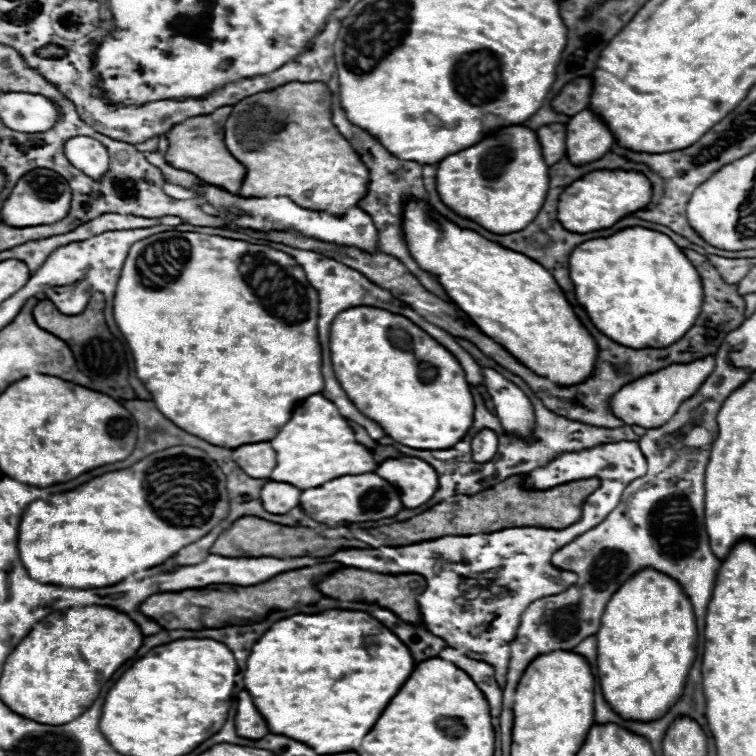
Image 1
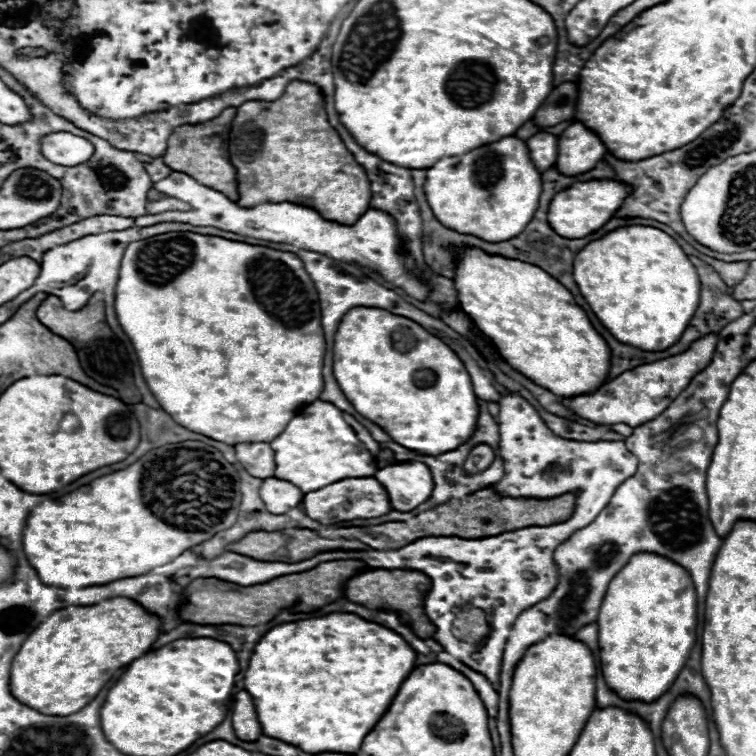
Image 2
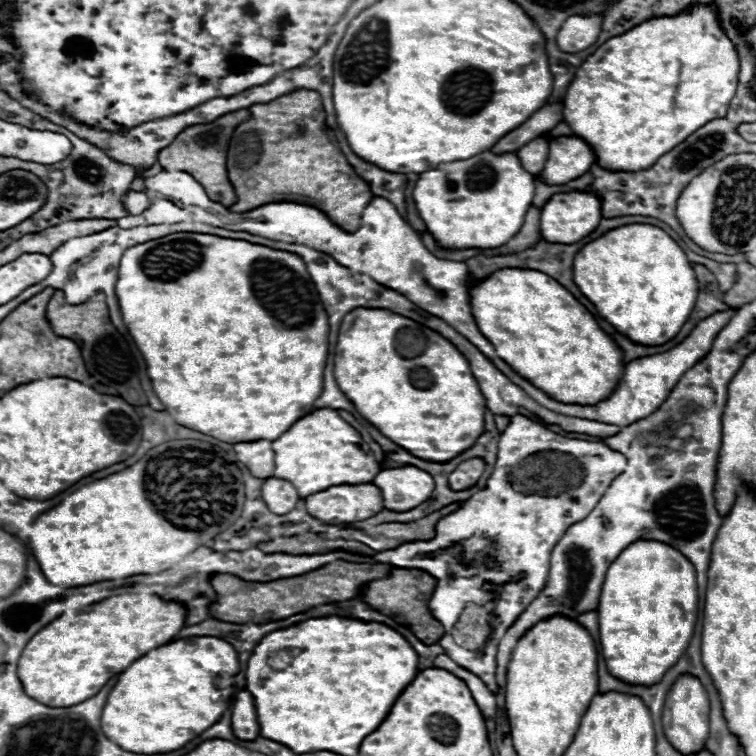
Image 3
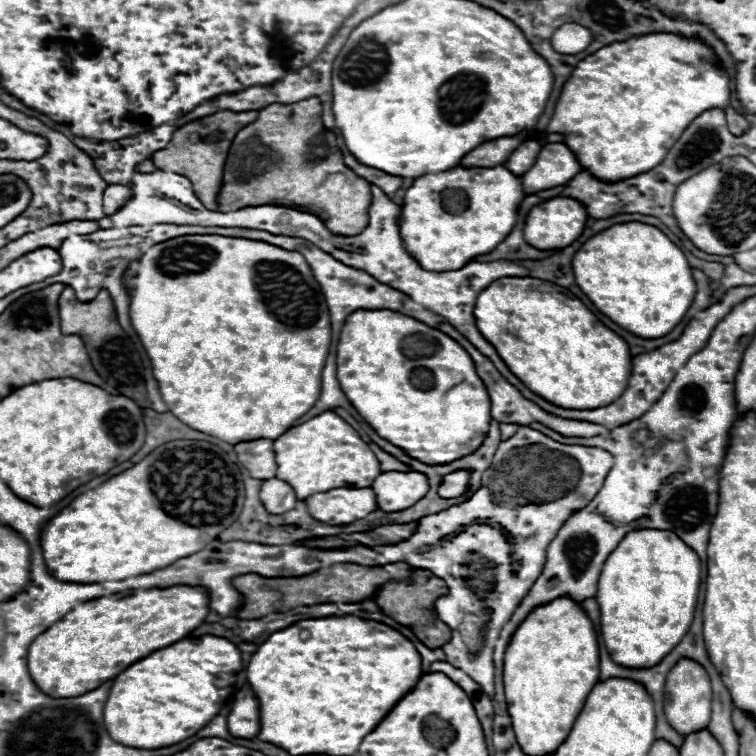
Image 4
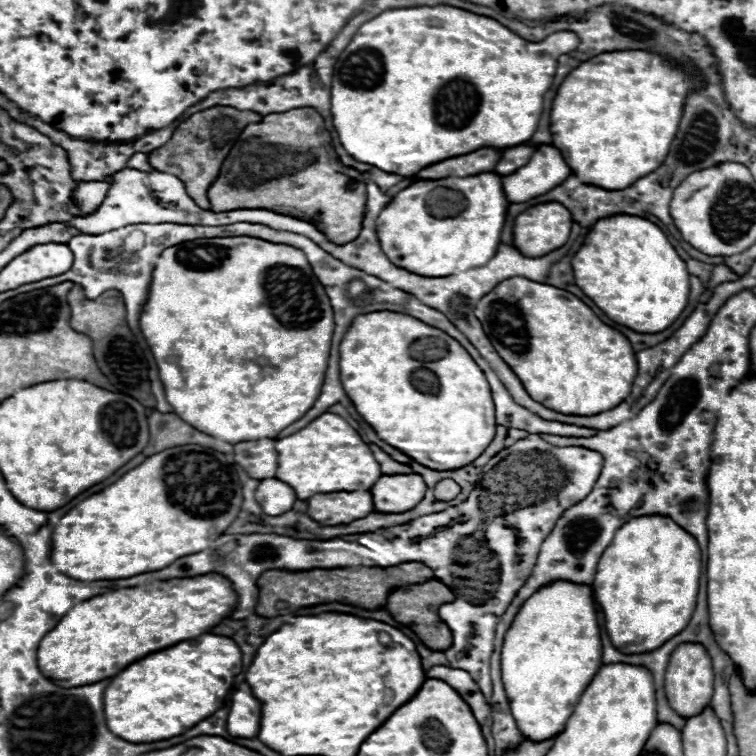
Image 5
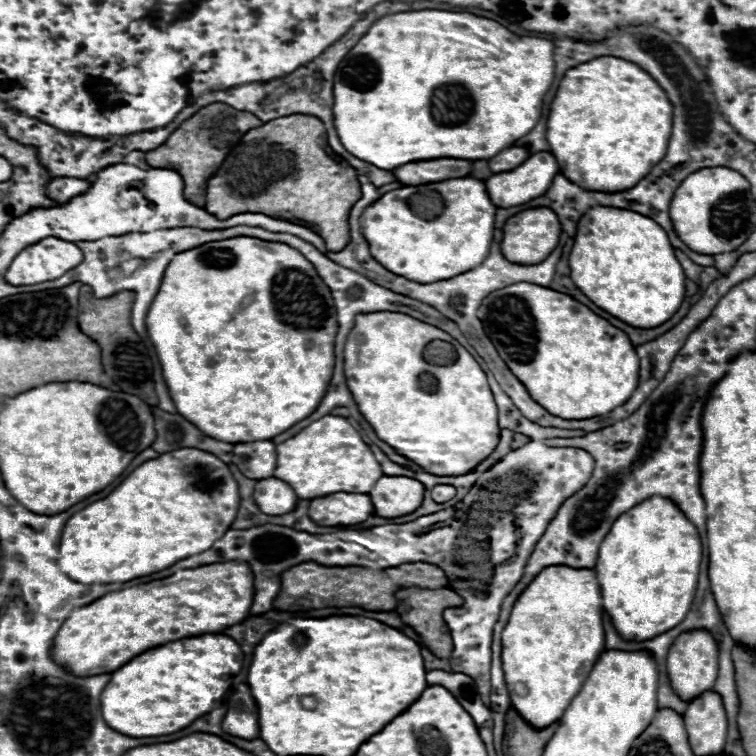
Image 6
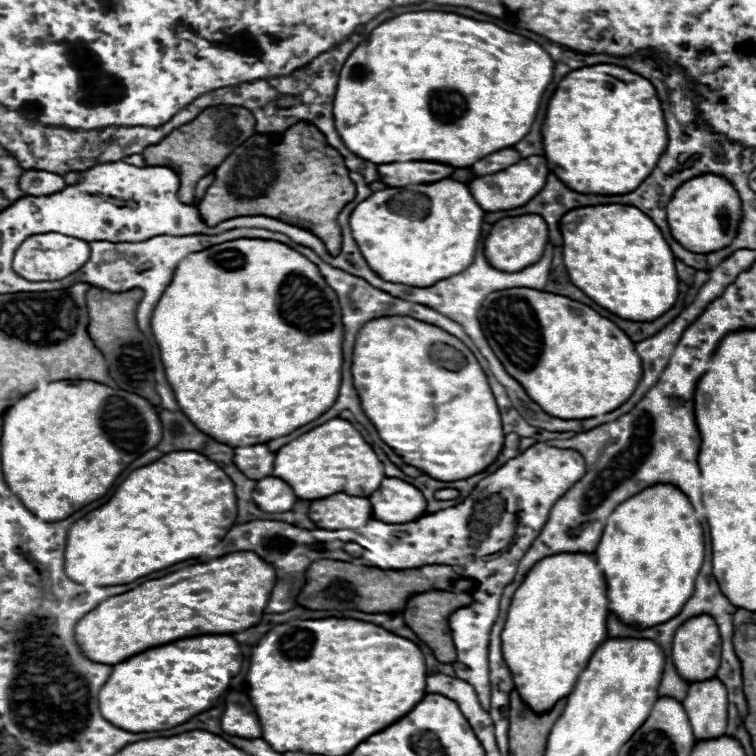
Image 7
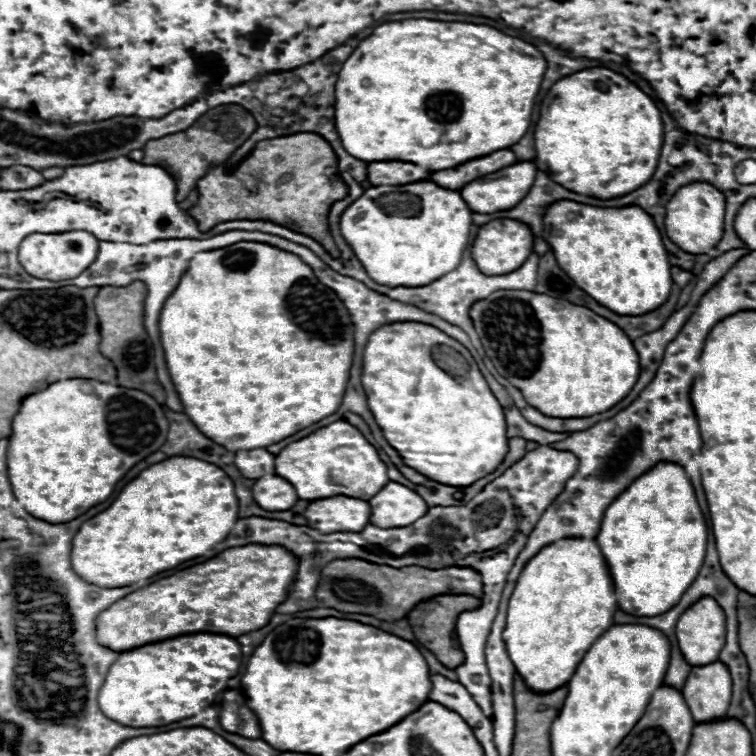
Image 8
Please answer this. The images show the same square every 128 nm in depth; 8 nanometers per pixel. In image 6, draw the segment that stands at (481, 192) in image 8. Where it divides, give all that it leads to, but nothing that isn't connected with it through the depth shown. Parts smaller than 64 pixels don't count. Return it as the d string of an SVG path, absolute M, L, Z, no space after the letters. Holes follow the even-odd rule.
M536 152L524 164L520 164L520 168L500 176L492 174L484 180L484 184L490 200L498 208L512 208L542 196L550 188L556 174L556 158L550 152Z

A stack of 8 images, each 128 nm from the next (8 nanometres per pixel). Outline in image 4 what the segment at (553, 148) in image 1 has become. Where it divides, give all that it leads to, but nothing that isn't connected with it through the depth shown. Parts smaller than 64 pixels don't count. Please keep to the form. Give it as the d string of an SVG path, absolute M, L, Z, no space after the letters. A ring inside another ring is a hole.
M524 140L510 154L510 158L504 162L504 168L508 168L512 174L520 176L520 174L524 174L524 172L528 172L532 168L532 164L536 162L538 152L540 152L540 144L536 140Z

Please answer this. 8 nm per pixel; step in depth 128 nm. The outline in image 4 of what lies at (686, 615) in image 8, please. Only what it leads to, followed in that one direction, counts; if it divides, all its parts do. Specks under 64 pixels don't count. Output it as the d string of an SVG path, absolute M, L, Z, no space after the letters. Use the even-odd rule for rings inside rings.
M680 658L680 662L676 662L676 668L672 668L672 672L668 672L668 680L664 686L666 720L670 722L670 726L674 730L688 736L690 732L708 728L710 712L712 712L712 688L710 688L708 672L696 660Z

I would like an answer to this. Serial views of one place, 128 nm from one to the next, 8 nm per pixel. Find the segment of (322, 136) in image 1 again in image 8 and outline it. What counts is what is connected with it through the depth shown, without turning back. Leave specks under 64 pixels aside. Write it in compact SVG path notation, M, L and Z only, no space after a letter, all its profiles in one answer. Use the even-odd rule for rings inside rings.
M300 132L300 134L292 134L292 136L280 136L280 138L274 138L268 142L258 142L254 146L254 150L238 166L234 166L232 174L228 170L224 176L218 176L218 180L220 180L220 184L214 186L212 184L212 168L210 168L196 184L198 202L192 208L188 208L188 214L200 224L200 230L210 230L216 224L226 222L226 220L268 220L268 222L286 226L294 232L314 238L316 242L320 242L324 246L324 250L332 258L340 256L340 250L336 248L336 244L328 232L326 216L328 216L330 206L348 194L348 186L342 182L342 178L338 174L338 160L336 160L330 144L324 142L318 134Z

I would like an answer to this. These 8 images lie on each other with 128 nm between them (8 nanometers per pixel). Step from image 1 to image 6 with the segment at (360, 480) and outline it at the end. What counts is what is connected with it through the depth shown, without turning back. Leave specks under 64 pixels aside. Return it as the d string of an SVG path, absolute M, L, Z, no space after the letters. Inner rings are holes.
M336 492L332 496L322 496L310 500L308 516L318 526L354 526L368 520L374 512L368 494L348 494Z

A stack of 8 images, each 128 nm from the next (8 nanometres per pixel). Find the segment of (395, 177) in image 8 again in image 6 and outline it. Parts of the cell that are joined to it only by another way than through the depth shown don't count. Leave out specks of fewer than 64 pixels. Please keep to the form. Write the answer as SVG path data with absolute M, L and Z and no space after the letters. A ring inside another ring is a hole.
M440 158L440 160L424 160L424 162L410 162L400 168L394 168L394 176L402 186L418 186L424 182L442 182L448 178L464 178L472 168L470 160L454 160L454 158Z

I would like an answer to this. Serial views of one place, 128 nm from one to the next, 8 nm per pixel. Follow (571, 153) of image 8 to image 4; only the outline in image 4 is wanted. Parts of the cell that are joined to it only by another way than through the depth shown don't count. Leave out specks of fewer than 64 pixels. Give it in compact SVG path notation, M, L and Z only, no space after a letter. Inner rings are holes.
M666 32L648 34L630 38L622 44L608 44L584 58L566 80L548 130L537 132L536 137L542 139L552 132L562 134L564 144L574 152L582 170L590 172L602 182L618 182L658 166L688 124L708 108L726 110L728 128L734 132L734 136L742 136L748 128L748 120L730 106L730 76L718 64L708 46L704 46L700 40L688 40Z

